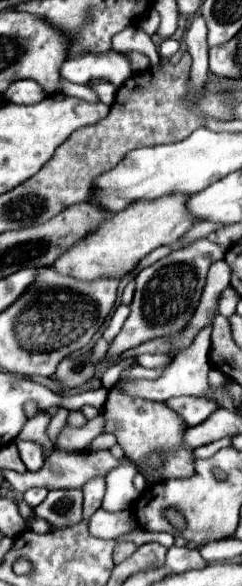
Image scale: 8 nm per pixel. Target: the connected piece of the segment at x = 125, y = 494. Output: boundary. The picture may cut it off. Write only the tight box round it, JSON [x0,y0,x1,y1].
[103,461,139,511]

